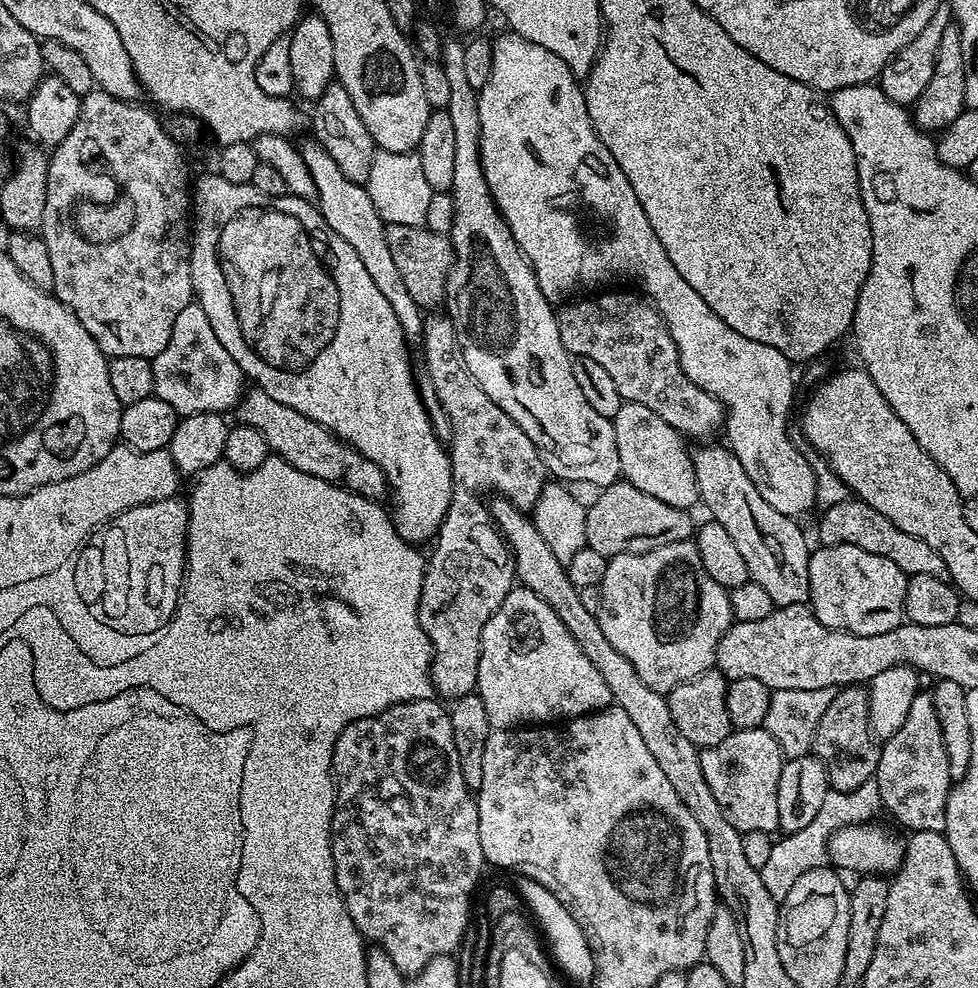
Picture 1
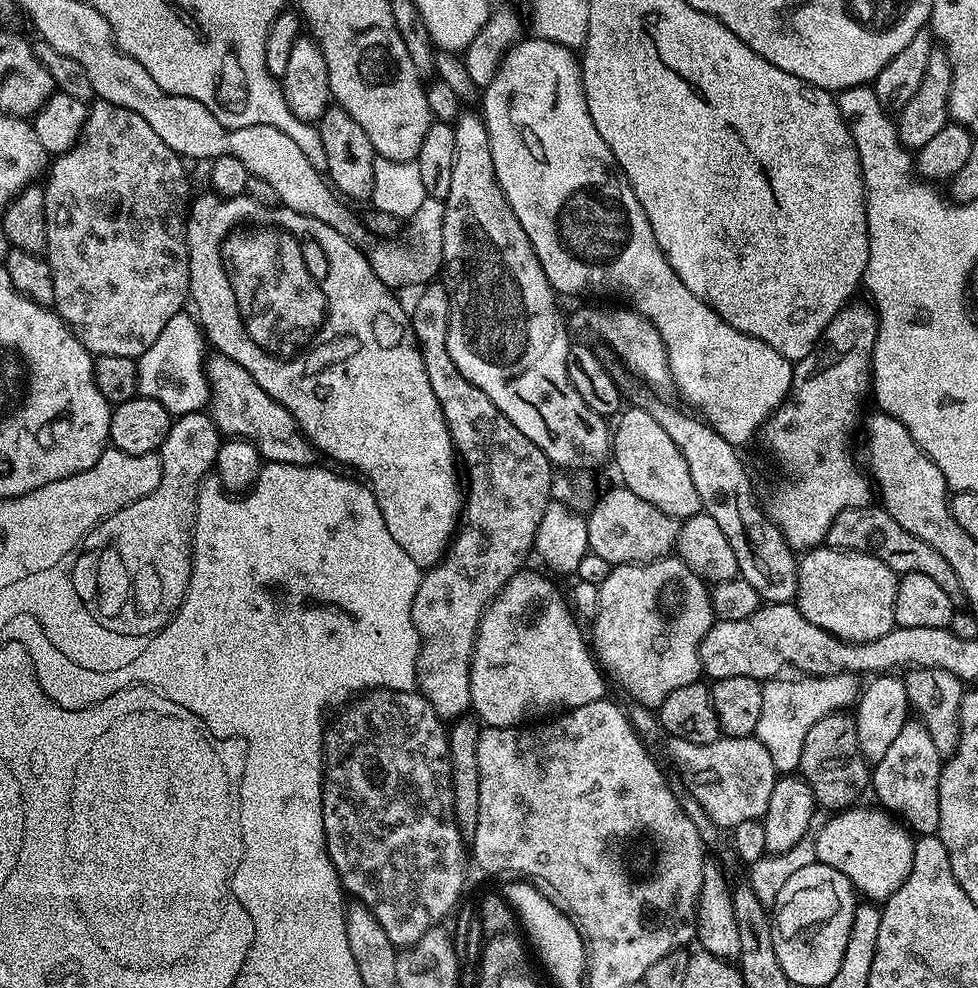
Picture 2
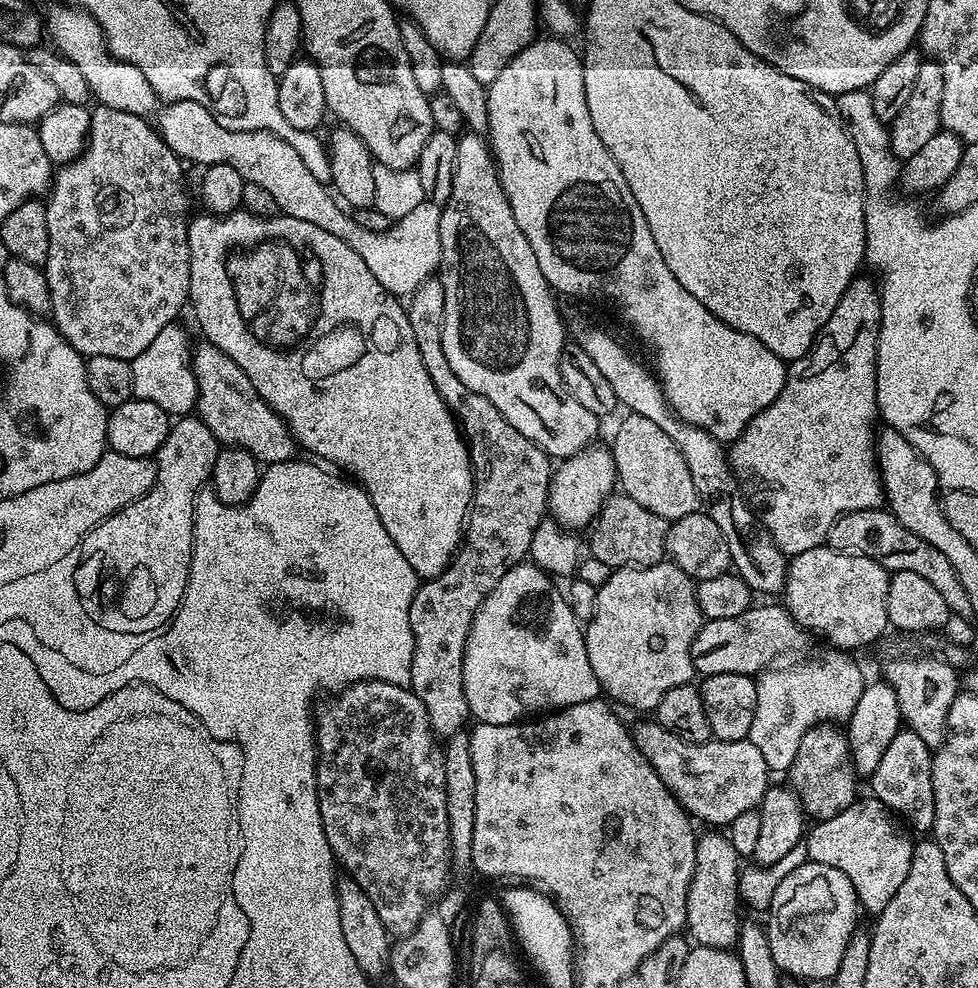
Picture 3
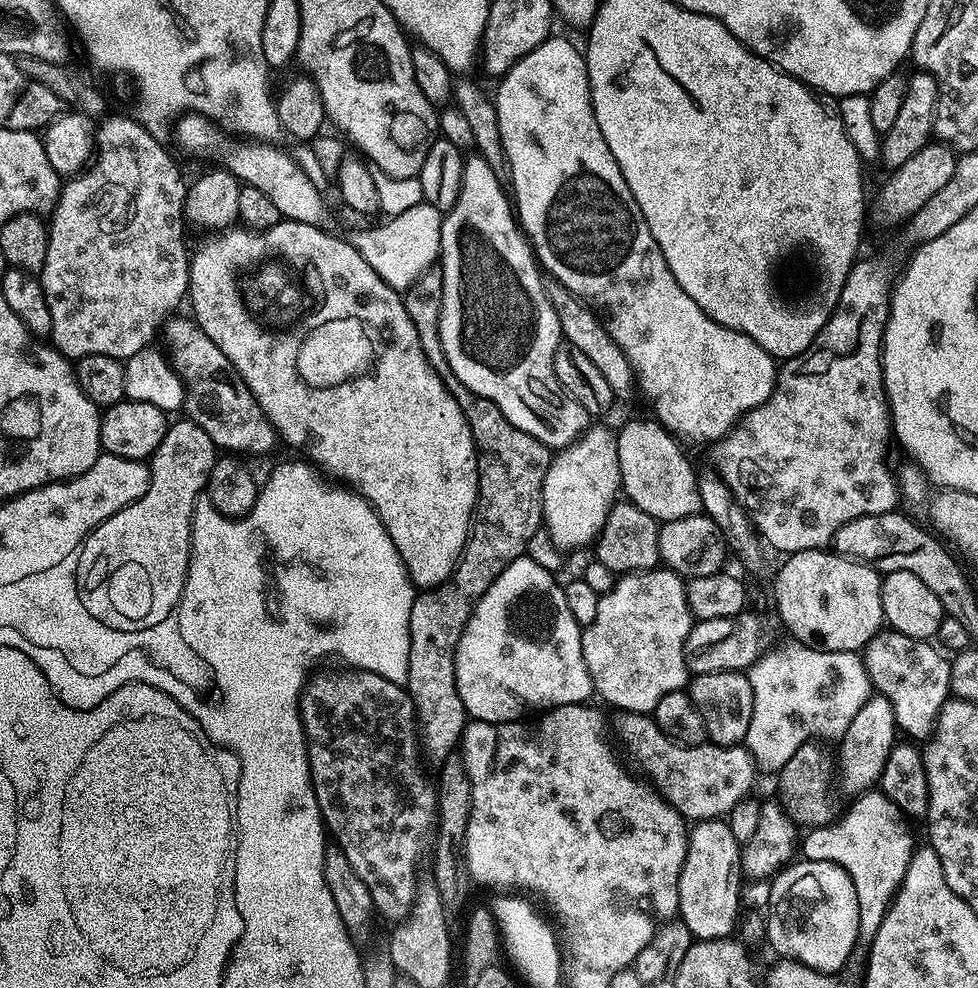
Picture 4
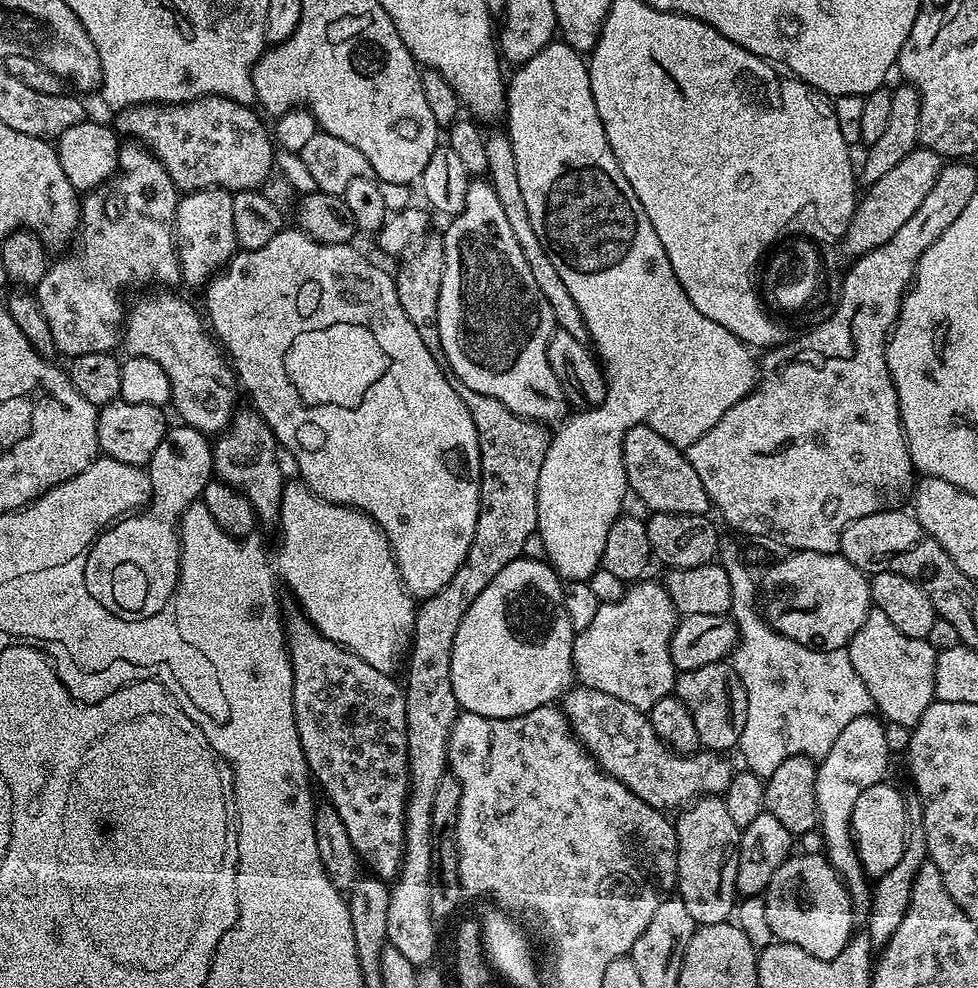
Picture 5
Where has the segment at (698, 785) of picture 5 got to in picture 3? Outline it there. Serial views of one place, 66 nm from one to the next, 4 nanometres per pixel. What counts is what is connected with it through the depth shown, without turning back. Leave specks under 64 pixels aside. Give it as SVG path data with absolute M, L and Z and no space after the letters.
M652 718L634 728L634 739L636 749L650 761L685 812L697 821L705 820L708 826L727 826L738 814L759 809L770 787L766 758L748 739L726 742L713 738L705 744L687 744Z

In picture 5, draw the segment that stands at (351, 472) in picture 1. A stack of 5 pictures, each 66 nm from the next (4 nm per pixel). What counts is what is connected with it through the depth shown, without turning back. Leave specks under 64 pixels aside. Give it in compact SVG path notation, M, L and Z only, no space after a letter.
M164 290L161 296L144 296L129 312L127 309L122 320L122 348L124 344L125 353L128 356L150 358L150 362L156 362L162 368L170 382L171 407L176 407L177 414L184 419L181 421L187 427L197 428L198 431L205 434L219 434L229 427L234 409L237 407L237 377L234 375L225 353L221 351L217 341L210 335L201 313L199 311L196 313L182 297L171 296L168 292L171 291Z

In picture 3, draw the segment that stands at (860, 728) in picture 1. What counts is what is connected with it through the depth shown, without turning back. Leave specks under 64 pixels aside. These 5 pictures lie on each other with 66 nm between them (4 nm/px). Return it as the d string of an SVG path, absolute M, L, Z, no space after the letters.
M832 722L806 730L806 734L802 734L802 742L798 742L798 754L794 754L794 762L788 767L786 779L800 800L803 815L808 818L813 816L813 821L828 820L855 804L858 799L858 773L852 764L847 731Z

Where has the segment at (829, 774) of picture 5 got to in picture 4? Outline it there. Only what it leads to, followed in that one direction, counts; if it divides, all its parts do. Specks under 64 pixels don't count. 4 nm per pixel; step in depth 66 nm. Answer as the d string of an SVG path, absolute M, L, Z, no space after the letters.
M873 694L854 714L854 722L846 730L846 734L838 741L840 747L840 764L838 760L838 784L848 795L855 798L862 792L869 791L879 781L882 770L886 766L886 758L890 758L890 750L898 742L898 729L894 710L888 699L879 694Z

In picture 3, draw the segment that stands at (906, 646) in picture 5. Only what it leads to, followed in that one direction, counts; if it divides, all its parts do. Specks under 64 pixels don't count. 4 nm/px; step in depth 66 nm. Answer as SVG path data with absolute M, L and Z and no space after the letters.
M904 656L885 666L882 680L891 686L898 698L903 723L918 734L928 748L941 748L948 736L950 706L958 695L958 672L956 676L955 670L942 660L931 660L928 656Z

